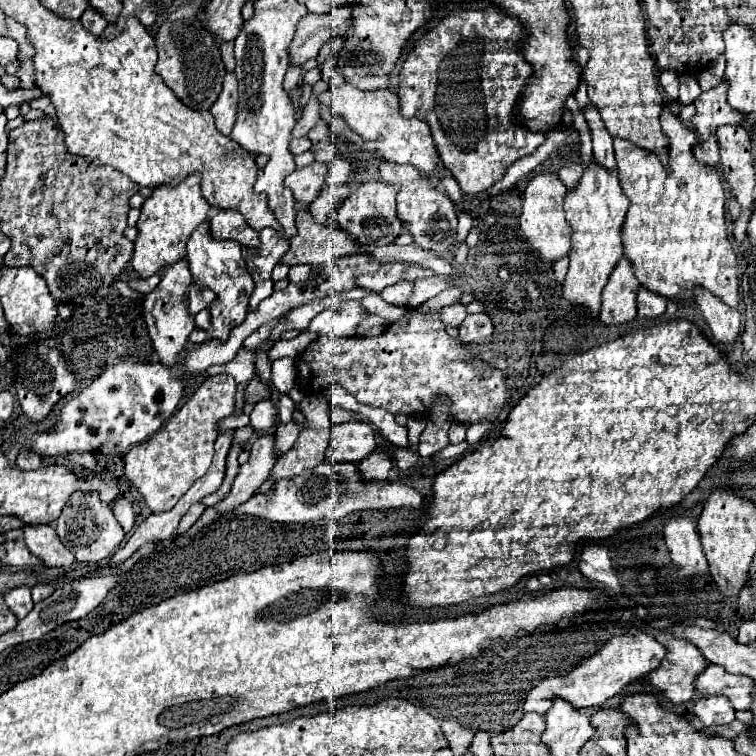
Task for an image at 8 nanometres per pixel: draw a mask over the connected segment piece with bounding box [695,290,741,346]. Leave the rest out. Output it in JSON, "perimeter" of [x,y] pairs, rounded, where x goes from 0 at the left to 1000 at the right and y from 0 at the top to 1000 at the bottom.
{"perimeter":[[[922,384],[922,399],[919,399],[935,423],[943,447],[954,452],[956,458],[970,458],[980,439],[980,418],[975,410],[964,410],[959,399],[951,394],[943,394],[935,384]]]}

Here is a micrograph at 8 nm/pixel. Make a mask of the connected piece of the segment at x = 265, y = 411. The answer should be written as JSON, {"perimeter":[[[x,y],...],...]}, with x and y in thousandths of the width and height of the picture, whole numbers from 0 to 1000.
{"perimeter":[[[348,526],[345,532],[337,534],[329,553],[332,553],[329,566],[335,571],[351,571],[353,574],[358,569],[358,563],[366,558],[366,537],[364,537],[364,532],[358,532],[358,526]]]}

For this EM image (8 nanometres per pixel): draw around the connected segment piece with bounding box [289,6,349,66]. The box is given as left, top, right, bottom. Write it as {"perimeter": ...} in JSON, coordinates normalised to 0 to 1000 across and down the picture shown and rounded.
{"perimeter":[[[443,11],[435,21],[406,21],[393,32],[390,48],[382,58],[382,82],[388,87],[398,87],[401,82],[417,77],[427,53],[440,50],[443,42],[438,37],[454,37],[462,29],[462,11]]]}

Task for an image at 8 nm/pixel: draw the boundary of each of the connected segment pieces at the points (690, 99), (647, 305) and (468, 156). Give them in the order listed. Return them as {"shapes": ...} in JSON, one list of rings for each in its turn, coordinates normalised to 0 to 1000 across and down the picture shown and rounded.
{"shapes":[[[[901,101],[898,111],[898,138],[917,138],[927,124],[927,116],[919,106],[919,101]]],[[[845,384],[843,392],[843,418],[845,421],[869,421],[880,415],[880,394],[869,394],[869,389],[858,389],[858,384]]],[[[649,5],[636,8],[636,11],[599,11],[589,26],[583,26],[575,37],[570,37],[570,40],[552,56],[552,61],[541,69],[541,74],[538,74],[536,85],[533,85],[533,93],[530,93],[530,101],[528,101],[528,106],[530,106],[530,111],[528,111],[528,130],[530,130],[533,151],[536,151],[536,156],[546,156],[546,153],[562,156],[562,161],[565,161],[565,164],[570,167],[570,172],[573,172],[573,185],[578,188],[578,198],[581,198],[581,204],[583,204],[586,217],[597,225],[599,235],[607,241],[610,251],[618,254],[618,257],[631,257],[631,254],[642,254],[644,249],[649,249],[657,238],[665,235],[668,225],[671,225],[681,212],[687,212],[687,209],[694,206],[694,204],[708,201],[710,193],[718,190],[721,183],[724,183],[724,180],[716,177],[716,175],[702,175],[702,172],[697,172],[697,169],[692,169],[692,167],[687,167],[687,164],[681,164],[681,161],[679,161],[679,153],[676,153],[676,148],[679,148],[681,140],[684,140],[687,124],[689,124],[689,119],[692,119],[692,111],[694,111],[697,103],[702,103],[702,95],[705,95],[702,87],[694,82],[694,77],[692,77],[692,71],[689,71],[689,63],[687,63],[689,53],[692,53],[692,34],[687,34],[687,26],[684,26],[684,24],[676,24],[676,21],[671,21],[671,19],[665,19],[660,11],[655,11],[655,8],[649,8]]]]}

